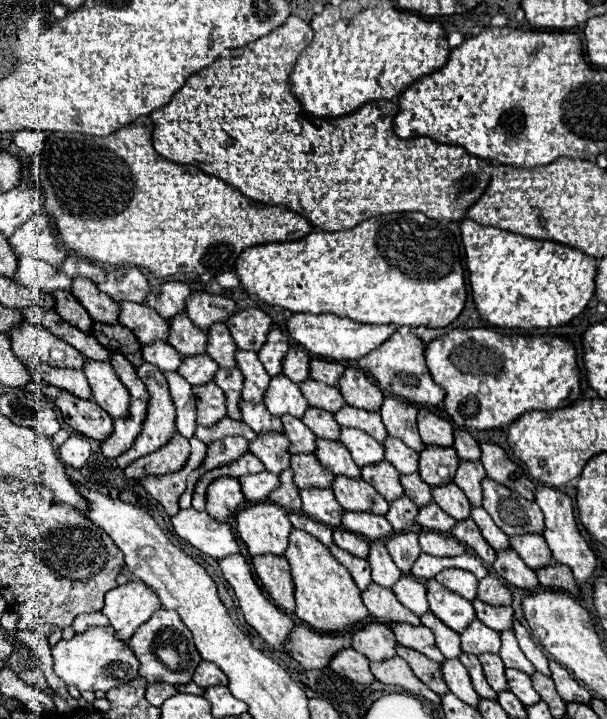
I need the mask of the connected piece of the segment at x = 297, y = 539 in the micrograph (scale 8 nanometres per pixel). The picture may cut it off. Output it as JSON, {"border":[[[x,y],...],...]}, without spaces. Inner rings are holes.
{"border":[[[292,529],[284,557],[290,563],[290,575],[294,583],[294,599],[296,599],[294,615],[302,623],[322,633],[336,633],[336,631],[350,631],[368,619],[368,609],[360,601],[360,589],[352,581],[350,573],[332,557],[328,547],[322,545],[316,537]]]}

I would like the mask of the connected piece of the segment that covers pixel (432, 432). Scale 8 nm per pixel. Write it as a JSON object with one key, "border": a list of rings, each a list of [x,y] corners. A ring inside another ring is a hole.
{"border":[[[424,407],[418,409],[418,431],[420,431],[420,437],[426,445],[452,447],[452,443],[454,443],[452,425],[446,419],[426,411]]]}

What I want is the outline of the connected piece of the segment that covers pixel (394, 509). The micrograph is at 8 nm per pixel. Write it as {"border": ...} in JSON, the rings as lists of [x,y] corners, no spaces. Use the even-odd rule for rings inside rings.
{"border":[[[404,495],[404,497],[398,497],[398,501],[390,503],[390,509],[386,513],[386,519],[394,527],[394,531],[400,533],[400,531],[412,529],[416,513],[418,513],[418,507]]]}

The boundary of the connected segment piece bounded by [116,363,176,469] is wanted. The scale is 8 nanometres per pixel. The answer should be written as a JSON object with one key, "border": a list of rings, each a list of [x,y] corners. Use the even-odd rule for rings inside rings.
{"border":[[[142,363],[140,367],[136,367],[136,373],[138,373],[138,377],[142,379],[142,383],[146,385],[148,395],[150,395],[150,397],[148,397],[148,411],[146,411],[146,419],[144,419],[144,423],[142,423],[142,431],[140,431],[140,435],[136,437],[134,445],[132,445],[126,453],[122,453],[122,455],[116,457],[116,463],[118,463],[120,469],[124,469],[126,465],[130,465],[130,463],[136,461],[138,457],[152,453],[154,449],[160,449],[160,447],[166,445],[166,443],[170,441],[170,437],[176,433],[176,431],[174,431],[174,403],[172,403],[172,399],[170,399],[168,385],[166,385],[166,379],[164,379],[162,371],[160,371],[158,367],[154,367],[154,365]]]}

